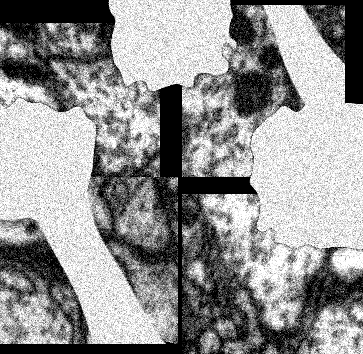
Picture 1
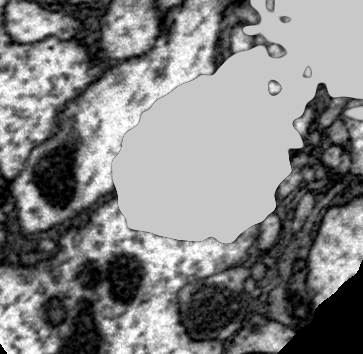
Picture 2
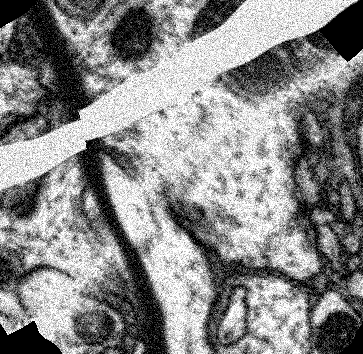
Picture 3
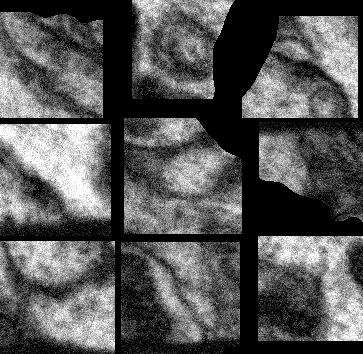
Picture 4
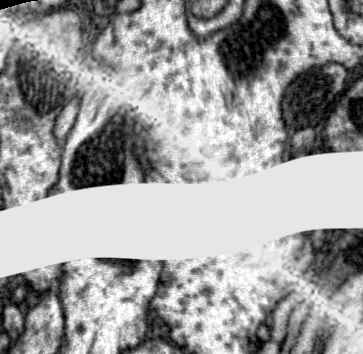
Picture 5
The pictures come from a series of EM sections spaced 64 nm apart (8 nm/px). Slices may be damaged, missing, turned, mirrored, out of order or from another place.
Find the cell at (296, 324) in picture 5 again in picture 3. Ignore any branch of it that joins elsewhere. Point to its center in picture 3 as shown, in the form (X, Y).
(330, 245)

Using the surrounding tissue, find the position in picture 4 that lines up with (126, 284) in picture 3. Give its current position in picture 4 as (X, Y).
(95, 75)

